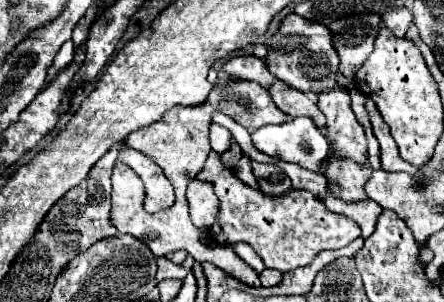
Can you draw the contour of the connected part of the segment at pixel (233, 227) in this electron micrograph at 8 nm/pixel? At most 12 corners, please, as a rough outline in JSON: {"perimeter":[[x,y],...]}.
{"perimeter":[[219,152],[197,176],[219,212],[209,236],[289,272],[361,234],[307,190],[273,198]]}

